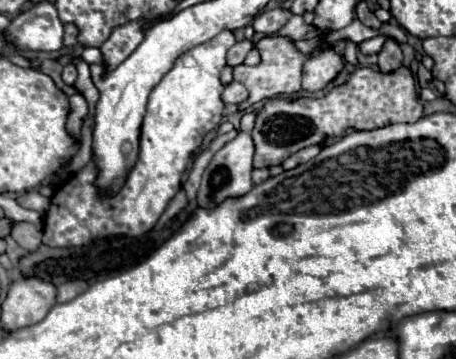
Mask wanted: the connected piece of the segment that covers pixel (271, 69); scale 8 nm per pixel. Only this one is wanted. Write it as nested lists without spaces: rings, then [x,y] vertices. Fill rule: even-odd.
[[[269,35],[263,37],[259,43],[259,53],[261,53],[261,63],[257,67],[245,67],[245,65],[237,65],[233,69],[233,77],[235,81],[243,83],[249,91],[249,97],[245,99],[245,103],[239,105],[239,111],[249,109],[253,103],[259,103],[263,99],[271,99],[275,95],[291,95],[297,93],[301,89],[301,75],[303,75],[303,65],[305,59],[309,59],[309,55],[317,55],[317,51],[323,51],[325,47],[333,47],[331,43],[321,43],[317,49],[309,51],[309,53],[301,53],[291,37],[283,37],[283,35]]]

